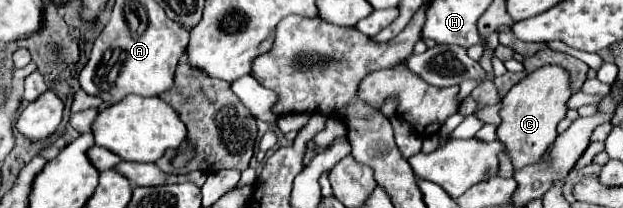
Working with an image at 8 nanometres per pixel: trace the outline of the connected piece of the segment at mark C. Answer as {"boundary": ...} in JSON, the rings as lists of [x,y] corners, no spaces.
{"boundary":[[[543,65],[531,71],[517,85],[513,85],[509,93],[501,99],[501,125],[497,127],[497,137],[507,145],[507,153],[515,169],[521,169],[529,163],[537,163],[543,153],[553,145],[557,137],[557,123],[567,113],[569,97],[569,71],[559,65]]]}

